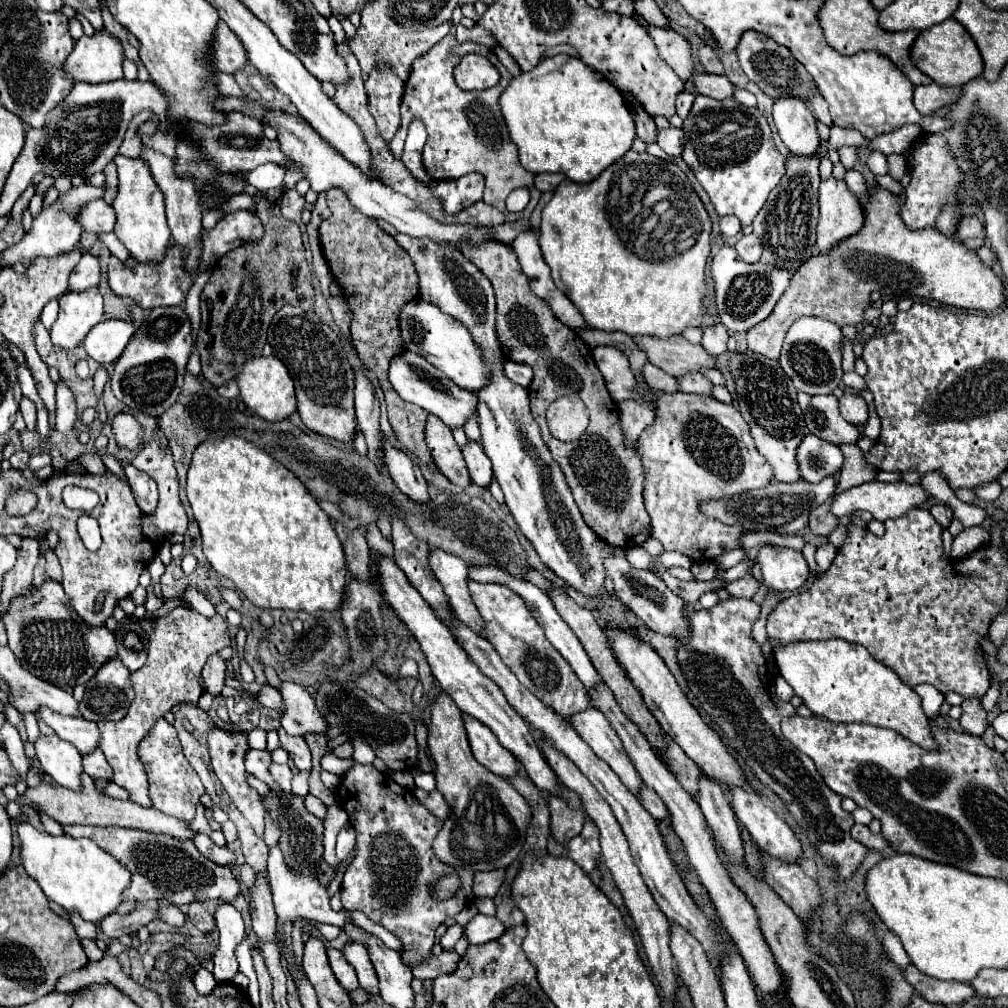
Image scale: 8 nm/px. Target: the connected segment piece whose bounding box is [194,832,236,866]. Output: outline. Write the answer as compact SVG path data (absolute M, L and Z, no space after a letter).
M196 832L196 834L194 834L194 844L196 844L196 848L200 850L200 854L204 854L208 860L212 860L212 862L216 862L216 864L222 864L222 866L232 866L232 864L236 864L234 854L232 854L228 848L216 846L208 834Z

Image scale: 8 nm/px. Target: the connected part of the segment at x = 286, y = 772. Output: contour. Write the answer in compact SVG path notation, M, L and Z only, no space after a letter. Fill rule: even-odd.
M272 764L270 766L270 774L272 778L278 782L278 786L282 790L290 790L290 778L292 778L292 770L288 764Z

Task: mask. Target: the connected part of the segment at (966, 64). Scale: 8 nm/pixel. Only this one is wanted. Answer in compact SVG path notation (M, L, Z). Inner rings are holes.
M948 18L942 24L936 24L936 26L924 30L924 32L920 32L918 38L912 44L910 60L932 82L936 82L938 86L946 86L946 88L962 86L962 84L970 82L972 78L978 78L982 74L982 68L984 68L982 56L978 52L978 46L974 44L972 36L954 18Z

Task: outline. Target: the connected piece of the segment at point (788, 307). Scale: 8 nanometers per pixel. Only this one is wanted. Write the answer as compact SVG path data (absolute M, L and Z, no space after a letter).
M878 184L868 186L866 192L866 206L864 206L864 226L860 232L852 234L852 238L840 240L830 252L818 252L814 254L808 262L804 262L792 276L790 286L784 290L780 296L776 308L772 314L756 324L754 328L748 330L748 348L756 350L758 354L764 354L770 360L778 360L780 348L784 334L788 328L802 316L818 316L824 320L830 320L838 326L844 324L858 324L862 322L862 310L868 306L870 292L878 290L884 296L890 298L908 298L908 296L922 296L922 298L932 298L948 306L956 308L974 308L974 310L986 310L992 312L1002 306L1004 302L1004 286L1002 280L988 268L984 266L978 256L968 250L964 244L958 240L952 240L938 232L936 228L924 228L924 230L910 230L904 226L900 218L900 202L898 198L880 188Z

